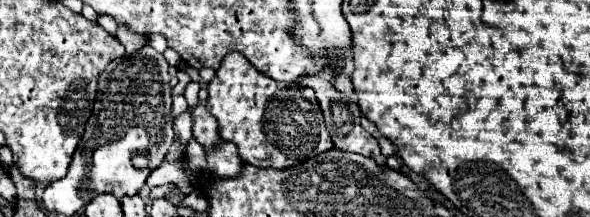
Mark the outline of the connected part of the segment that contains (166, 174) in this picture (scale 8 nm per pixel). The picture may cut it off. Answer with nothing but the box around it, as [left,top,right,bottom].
[148,163,194,193]

